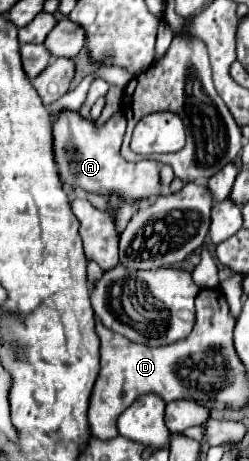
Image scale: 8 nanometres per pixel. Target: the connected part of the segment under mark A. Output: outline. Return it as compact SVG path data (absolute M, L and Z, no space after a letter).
M63 111L59 119L53 121L53 145L55 161L59 165L59 175L69 189L83 189L87 193L113 193L121 195L125 201L145 201L159 195L159 163L139 161L127 163L119 149L123 143L127 119L123 111L117 111L103 127L95 127L93 121L79 117L79 113Z

